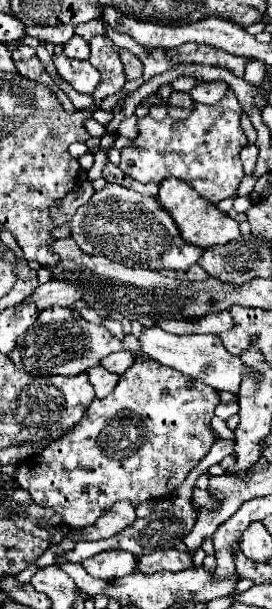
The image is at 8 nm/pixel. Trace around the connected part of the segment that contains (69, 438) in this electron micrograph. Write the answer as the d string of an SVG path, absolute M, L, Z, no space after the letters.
M150 359L136 361L120 375L118 385L108 397L90 403L86 417L76 423L62 441L54 441L54 445L48 445L40 455L28 457L20 463L16 483L30 491L34 503L52 507L60 513L72 529L94 525L118 501L130 501L138 507L144 501L166 499L178 491L188 473L210 451L214 437L212 427L208 427L208 417L218 403L218 391L202 385L202 381L194 381L176 369L168 369Z

